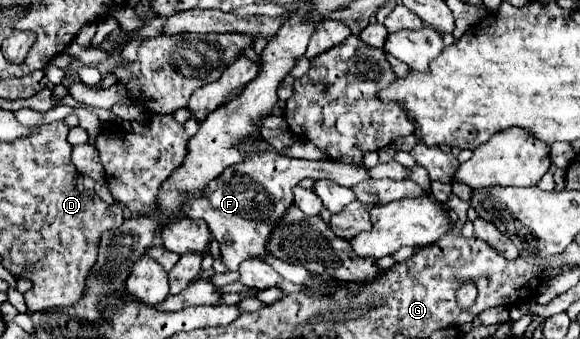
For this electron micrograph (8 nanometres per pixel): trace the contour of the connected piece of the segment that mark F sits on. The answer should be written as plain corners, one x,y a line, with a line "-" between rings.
276,152
250,154
246,156
242,164
234,164
226,168
226,172
222,172
218,180
212,180
200,196
188,198
182,204
182,212
188,218
194,218
194,220
200,218
208,224
212,238
220,244
224,264
230,270
238,270
242,260
268,254
266,244
268,244
270,232
274,230
276,222
294,202
292,188
302,178
328,178
332,182
338,182
340,186
352,188
354,184
368,180
370,176
364,170
364,166
338,164
334,160
330,162
298,160
298,158
288,158

